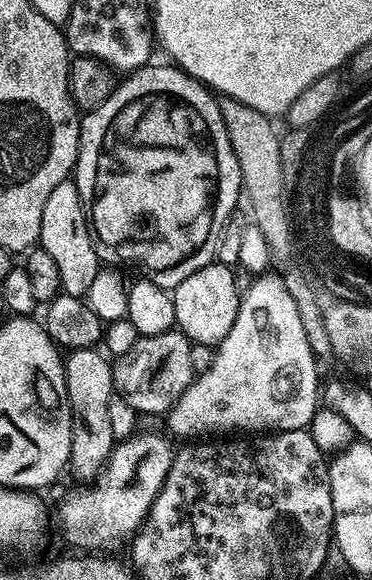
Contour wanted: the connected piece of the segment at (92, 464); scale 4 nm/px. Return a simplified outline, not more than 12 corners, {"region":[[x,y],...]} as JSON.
{"region":[[90,347],[65,359],[71,462],[98,480],[117,442],[112,360]]}

